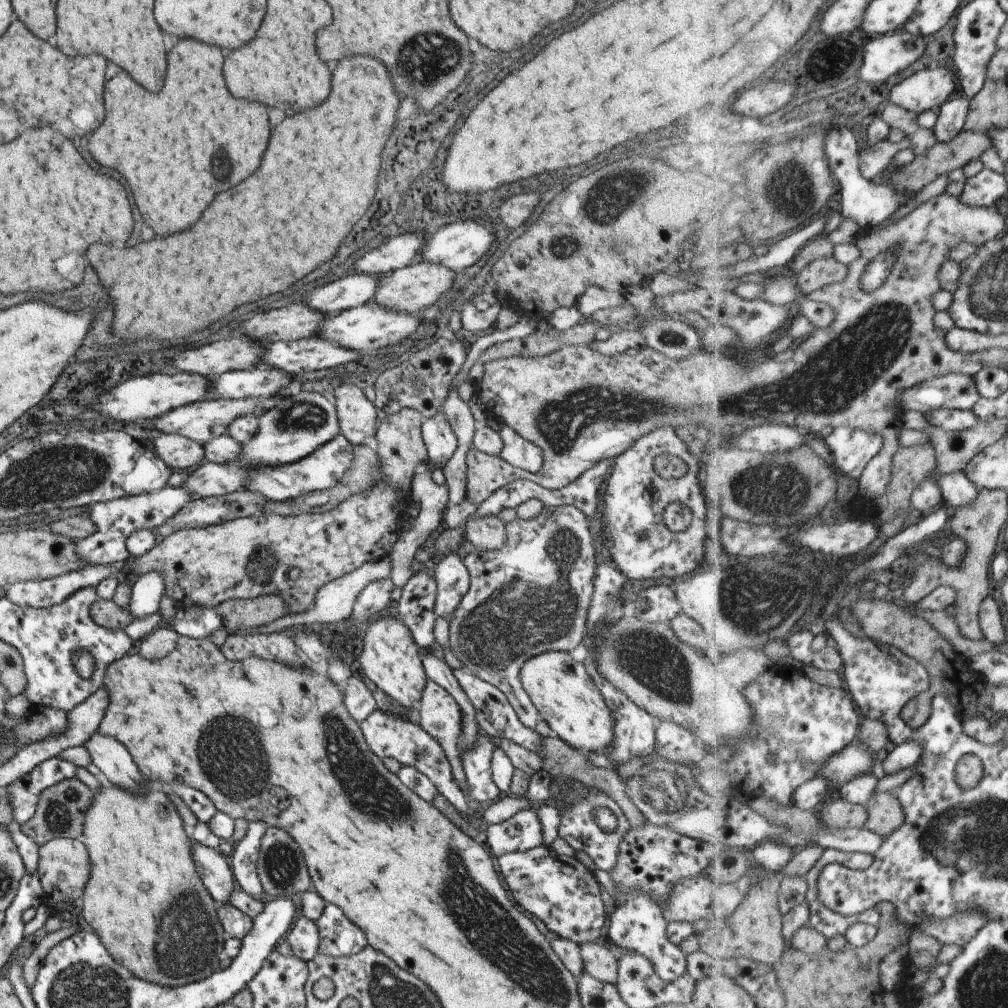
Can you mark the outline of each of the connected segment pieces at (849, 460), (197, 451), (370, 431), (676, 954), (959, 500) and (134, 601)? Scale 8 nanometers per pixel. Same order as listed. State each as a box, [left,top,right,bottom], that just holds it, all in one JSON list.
[[827,427,885,481],[152,434,205,468],[335,384,379,445],[606,891,698,982],[937,471,979,508],[126,572,165,620]]

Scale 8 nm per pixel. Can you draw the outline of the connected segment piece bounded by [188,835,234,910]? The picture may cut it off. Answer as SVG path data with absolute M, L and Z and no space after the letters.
M190 835L188 838L197 873L221 910L228 904L230 893L234 890L234 875L229 860L218 848L204 846L192 840Z

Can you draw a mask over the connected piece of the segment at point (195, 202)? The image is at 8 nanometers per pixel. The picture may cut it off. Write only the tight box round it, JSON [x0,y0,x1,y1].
[90,40,270,236]

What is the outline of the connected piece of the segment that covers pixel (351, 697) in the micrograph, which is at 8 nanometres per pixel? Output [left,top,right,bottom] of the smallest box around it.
[343,675,376,723]

